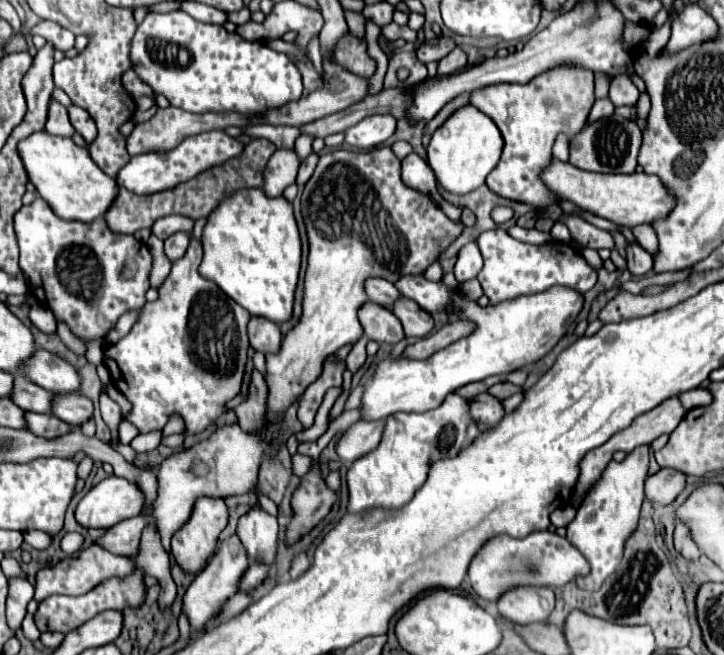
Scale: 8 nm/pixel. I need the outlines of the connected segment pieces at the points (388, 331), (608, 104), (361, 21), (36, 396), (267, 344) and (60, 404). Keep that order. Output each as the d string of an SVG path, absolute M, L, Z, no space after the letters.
M365 302L359 308L359 322L369 340L393 344L393 342L399 342L401 338L405 338L403 326L397 320L397 316L389 308L377 306L373 302Z
M609 98L595 100L595 104L591 108L591 114L589 114L589 122L597 120L597 118L603 118L603 116L609 116L609 114L613 114L613 110L615 110L615 106L613 106L613 102Z
M345 10L345 20L349 24L349 30L355 36L359 36L359 38L365 36L365 18L363 18L363 14L355 14L355 12L347 12Z
M15 376L13 390L9 396L21 410L29 412L49 412L51 406L51 392L39 388L37 384L29 382L25 376Z
M251 316L247 332L249 332L249 344L255 350L263 352L263 354L277 352L279 346L281 346L279 326L273 324L273 322L269 322L267 318L255 318L255 316Z
M79 392L53 394L51 414L67 424L83 424L93 416L93 402Z

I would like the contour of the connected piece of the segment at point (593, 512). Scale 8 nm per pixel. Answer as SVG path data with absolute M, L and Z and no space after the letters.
M639 446L629 452L623 462L611 462L599 482L591 488L587 498L581 502L575 520L567 526L567 540L585 556L591 566L587 576L577 576L575 582L583 590L597 590L601 582L613 574L621 562L621 548L625 538L635 530L641 502L645 498L643 484L649 470L649 446Z

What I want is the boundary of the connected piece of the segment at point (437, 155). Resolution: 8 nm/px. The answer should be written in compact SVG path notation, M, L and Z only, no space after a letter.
M467 104L459 110L455 110L447 122L443 122L431 136L431 142L427 146L427 158L429 166L433 168L437 180L451 192L467 194L481 184L485 184L487 174L497 166L501 158L503 138L497 130L495 122L481 110L477 110L473 104Z

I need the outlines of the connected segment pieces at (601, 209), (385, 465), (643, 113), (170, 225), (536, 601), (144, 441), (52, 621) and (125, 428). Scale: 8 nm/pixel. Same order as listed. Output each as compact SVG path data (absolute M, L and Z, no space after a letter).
M557 158L551 160L549 166L541 170L541 180L545 186L559 198L559 200L569 200L577 208L591 212L595 216L607 218L613 224L619 226L637 226L637 224L649 224L665 214L669 214L673 206L673 196L669 190L661 184L657 176L649 174L597 174L597 172L587 172L571 166L569 162L561 162Z
M449 394L441 406L423 414L397 412L385 420L381 442L375 450L355 460L347 472L349 512L357 514L365 508L401 508L409 502L415 490L425 482L429 466L441 458L453 458L465 442L465 430L471 422L467 400Z
M641 92L639 94L639 100L637 100L637 110L639 110L639 126L643 128L645 126L645 118L647 118L647 112L649 112L651 104L649 104L649 94L647 92Z
M165 216L165 218L159 218L155 224L153 224L153 234L161 240L169 238L171 234L175 232L191 232L193 230L193 220L185 218L185 216Z
M515 586L497 600L499 614L515 624L545 622L553 608L553 590L545 586Z
M149 432L149 434L139 434L133 442L131 442L131 448L135 452L151 452L159 446L161 442L161 432Z
M135 566L133 574L125 576L125 578L107 578L101 584L97 584L97 588L93 588L91 592L87 592L85 596L55 595L43 600L39 603L39 614L35 612L35 624L41 632L61 632L67 634L71 630L75 630L77 626L81 626L83 622L87 622L89 618L105 612L105 610L119 610L123 612L123 608L137 608L145 602L145 572Z
M127 418L121 420L117 432L119 432L119 442L121 442L121 444L129 444L129 442L139 434L139 430L137 430L131 422L127 422Z

